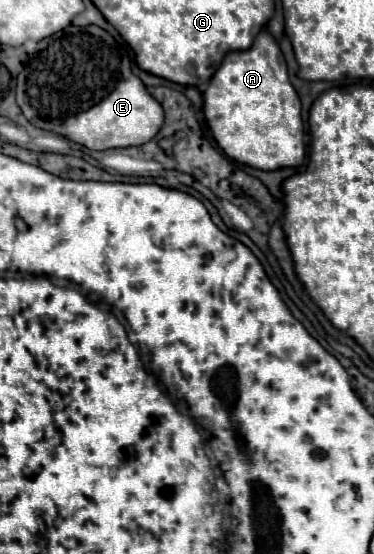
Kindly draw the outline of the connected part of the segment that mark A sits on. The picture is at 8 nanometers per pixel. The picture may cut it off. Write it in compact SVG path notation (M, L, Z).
M263 30L259 32L255 44L247 52L231 52L225 56L223 64L209 80L203 92L203 112L209 124L209 130L219 144L219 148L233 160L259 168L259 170L279 170L279 168L297 168L305 160L303 144L303 120L301 120L301 102L295 88L289 82L287 64L281 60L283 54L275 44L273 36Z

